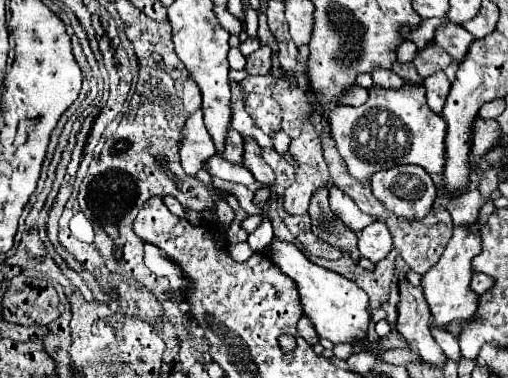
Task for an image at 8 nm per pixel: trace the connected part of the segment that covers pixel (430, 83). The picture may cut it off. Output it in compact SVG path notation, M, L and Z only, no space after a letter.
M438 72L436 76L428 76L424 80L424 88L426 88L426 96L428 96L428 106L432 108L432 112L442 116L442 108L444 108L446 96L450 92L450 82L448 82L446 74Z

